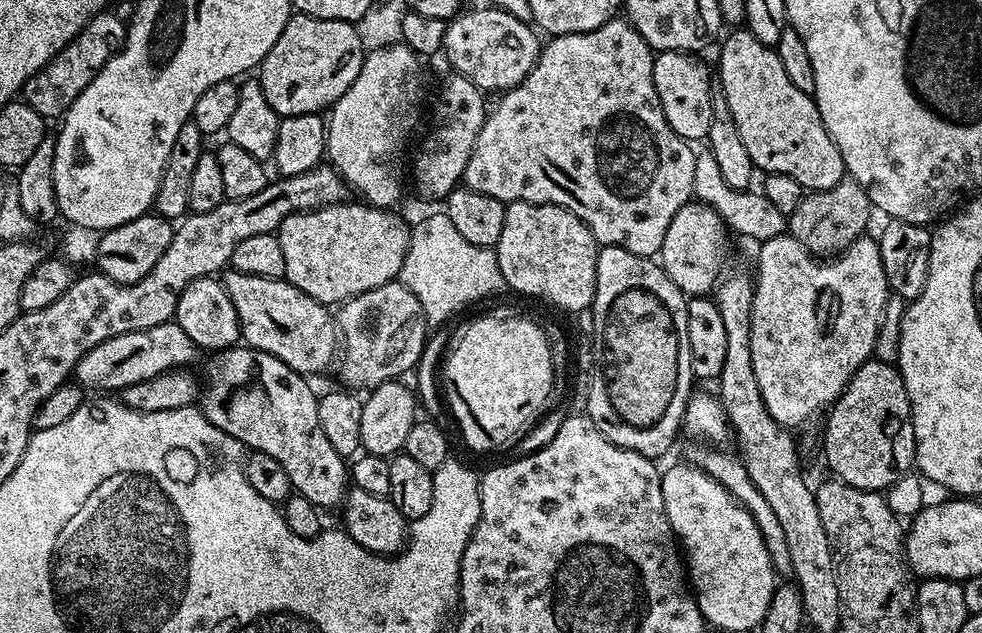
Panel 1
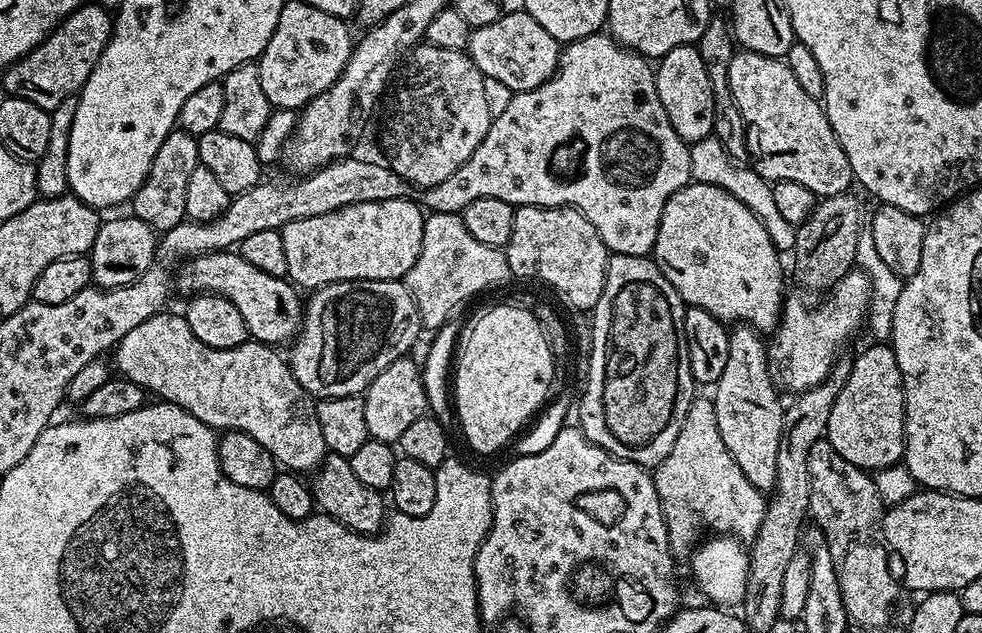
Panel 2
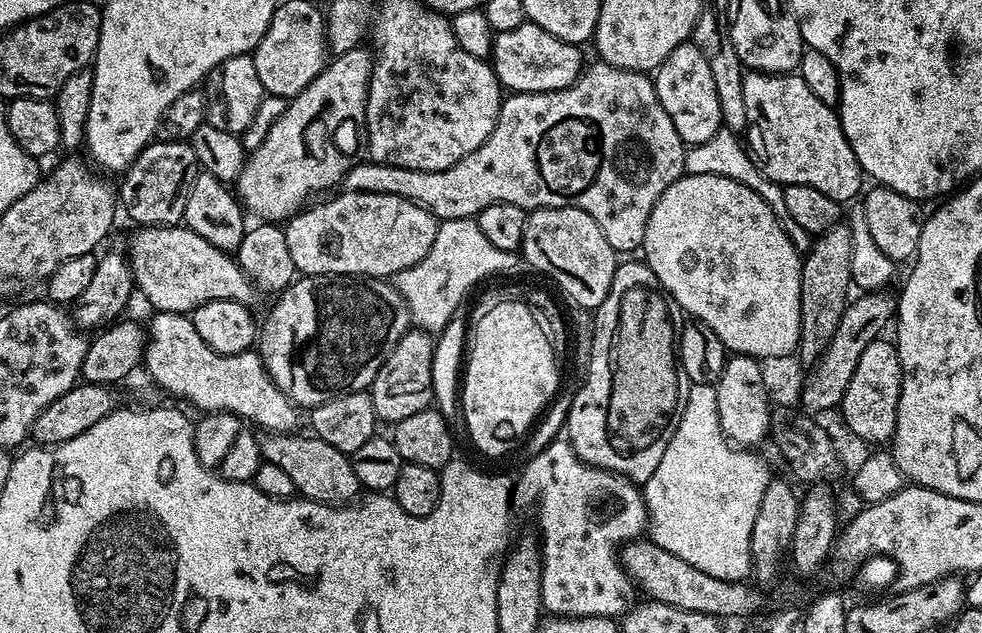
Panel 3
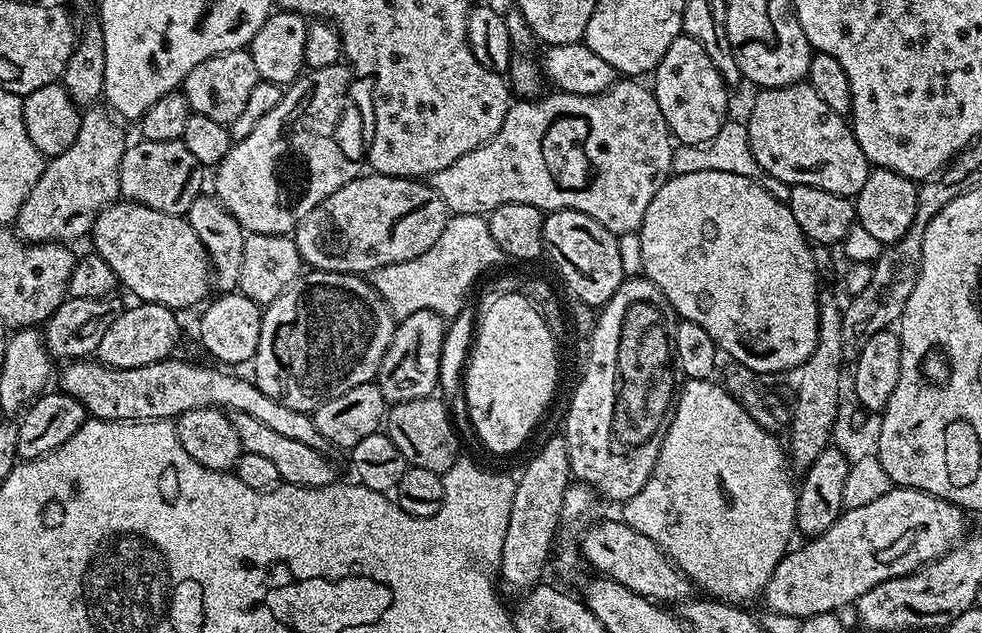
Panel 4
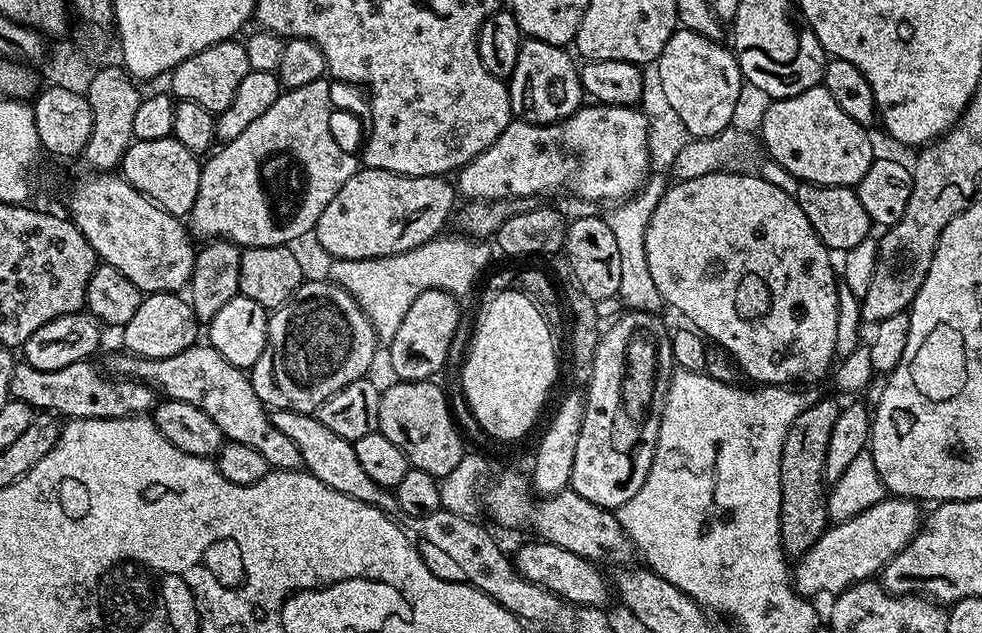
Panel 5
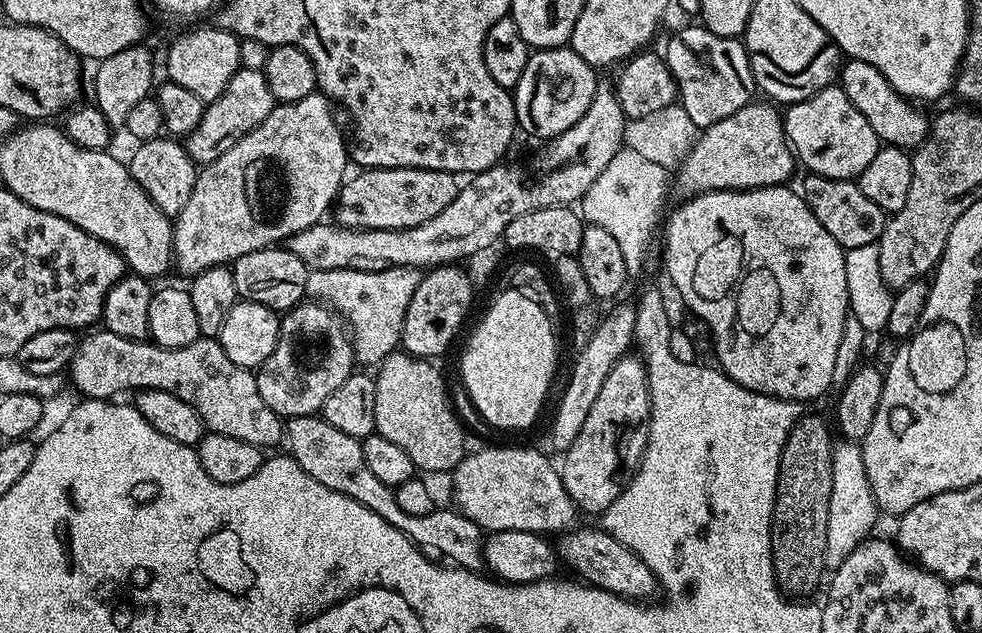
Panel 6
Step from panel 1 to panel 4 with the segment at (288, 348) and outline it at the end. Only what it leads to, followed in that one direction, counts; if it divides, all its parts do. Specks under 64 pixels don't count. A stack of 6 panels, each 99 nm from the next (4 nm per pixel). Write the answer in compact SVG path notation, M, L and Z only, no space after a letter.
M117 202L104 209L92 227L90 240L96 243L95 255L102 257L114 270L117 281L125 284L140 302L158 303L173 310L192 308L207 292L210 292L212 269L208 255L202 246L202 238L194 234L194 226L190 226L182 216L162 214L158 210L150 210L141 204Z

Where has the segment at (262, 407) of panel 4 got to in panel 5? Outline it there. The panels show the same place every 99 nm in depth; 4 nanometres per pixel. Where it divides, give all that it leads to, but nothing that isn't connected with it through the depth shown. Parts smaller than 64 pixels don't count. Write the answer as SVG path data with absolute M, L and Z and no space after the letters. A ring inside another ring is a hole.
M91 359L73 362L71 366L62 366L62 370L34 370L34 366L29 364L13 363L10 374L11 399L21 400L34 410L43 410L45 413L68 420L109 420L123 416L142 416L153 411L158 396L148 385L140 380L117 378L103 367L100 369L92 363L96 362ZM277 408L271 413L271 420L294 446L298 446L298 454L306 471L318 482L330 486L330 490L338 490L338 494L346 494L363 504L374 506L393 518L401 515L400 507L396 501L395 491L378 486L366 475L366 469L358 462L358 454L354 454L354 443L351 440L334 434L314 414L307 412L291 412L285 408Z

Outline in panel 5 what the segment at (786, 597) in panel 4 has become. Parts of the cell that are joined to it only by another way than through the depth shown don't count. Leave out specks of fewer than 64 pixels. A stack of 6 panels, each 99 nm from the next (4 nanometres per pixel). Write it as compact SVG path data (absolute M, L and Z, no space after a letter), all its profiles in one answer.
M885 498L870 510L866 510L857 516L851 516L849 520L833 523L814 542L814 546L808 553L799 557L794 564L794 587L801 596L805 598L815 597L815 592L832 592L839 594L851 588L853 584L861 584L864 580L873 579L877 574L883 573L884 567L888 565L895 556L902 551L922 527L921 505L915 500L903 498Z

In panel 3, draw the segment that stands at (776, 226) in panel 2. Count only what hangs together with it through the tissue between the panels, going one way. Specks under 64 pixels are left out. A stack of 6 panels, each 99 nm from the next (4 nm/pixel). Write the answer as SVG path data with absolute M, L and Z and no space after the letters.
M721 127L713 138L704 143L691 145L684 155L684 169L687 173L714 173L719 176L732 178L735 181L742 182L744 186L758 193L759 196L771 206L775 214L782 221L784 229L787 230L788 237L794 243L795 248L800 253L806 253L812 248L813 237L811 233L803 230L793 219L788 218L786 214L786 202L783 185L776 184L773 180L765 176L764 172L757 167L755 160L752 159L751 153L745 148L743 141L737 133L732 132L729 128Z

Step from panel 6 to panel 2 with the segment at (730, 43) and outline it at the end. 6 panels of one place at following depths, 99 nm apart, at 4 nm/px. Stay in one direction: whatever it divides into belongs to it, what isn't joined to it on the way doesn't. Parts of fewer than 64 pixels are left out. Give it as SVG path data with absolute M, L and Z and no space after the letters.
M683 44L659 57L654 68L658 98L662 98L662 110L670 118L670 126L689 145L712 135L714 126L714 90L710 90L710 74L706 74L706 62L699 47Z

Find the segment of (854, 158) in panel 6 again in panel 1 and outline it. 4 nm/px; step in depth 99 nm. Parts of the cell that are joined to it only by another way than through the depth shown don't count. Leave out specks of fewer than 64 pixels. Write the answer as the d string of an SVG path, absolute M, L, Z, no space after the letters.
M732 30L728 37L723 37L724 45L720 48L720 76L718 72L718 87L726 94L726 102L730 106L730 114L734 118L734 126L738 126L738 134L742 138L742 143L746 146L746 151L750 153L753 165L757 169L761 168L761 173L777 172L778 174L786 174L790 178L794 178L794 182L798 182L805 190L826 190L830 186L834 186L840 180L845 179L844 163L842 162L842 154L838 154L838 146L834 146L834 142L830 138L830 134L826 130L826 126L822 122L822 118L816 109L816 101L811 95L802 90L798 90L798 86L794 86L794 82L790 82L790 78L786 74L786 70L782 66L782 58L778 58L775 47L771 44L763 44L758 42L758 38L754 38L754 34L747 30Z

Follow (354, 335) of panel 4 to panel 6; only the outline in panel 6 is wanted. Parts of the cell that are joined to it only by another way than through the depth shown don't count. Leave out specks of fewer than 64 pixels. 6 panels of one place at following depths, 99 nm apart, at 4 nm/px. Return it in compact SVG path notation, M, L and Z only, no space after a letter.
M301 302L295 308L288 309L283 313L280 322L280 333L278 334L278 342L276 348L270 354L270 358L266 358L266 362L261 364L256 372L256 381L258 382L258 394L262 394L262 402L266 402L266 406L270 406L270 410L274 410L277 416L281 418L291 418L294 416L311 416L319 413L324 407L326 398L330 398L330 394L334 394L334 390L338 390L338 386L342 386L342 382L346 382L346 378L350 378L354 374L352 364L357 363L356 352L352 348L352 338L350 329L343 316L339 312L328 307L323 302Z

